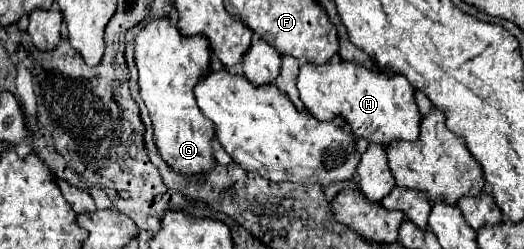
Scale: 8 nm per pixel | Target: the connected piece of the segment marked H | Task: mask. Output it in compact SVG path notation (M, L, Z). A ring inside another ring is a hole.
M341 60L337 64L311 64L305 62L299 72L297 88L305 108L319 120L331 120L343 116L355 136L367 138L387 146L393 140L417 140L421 114L413 98L413 86L403 74L369 70L361 64Z

